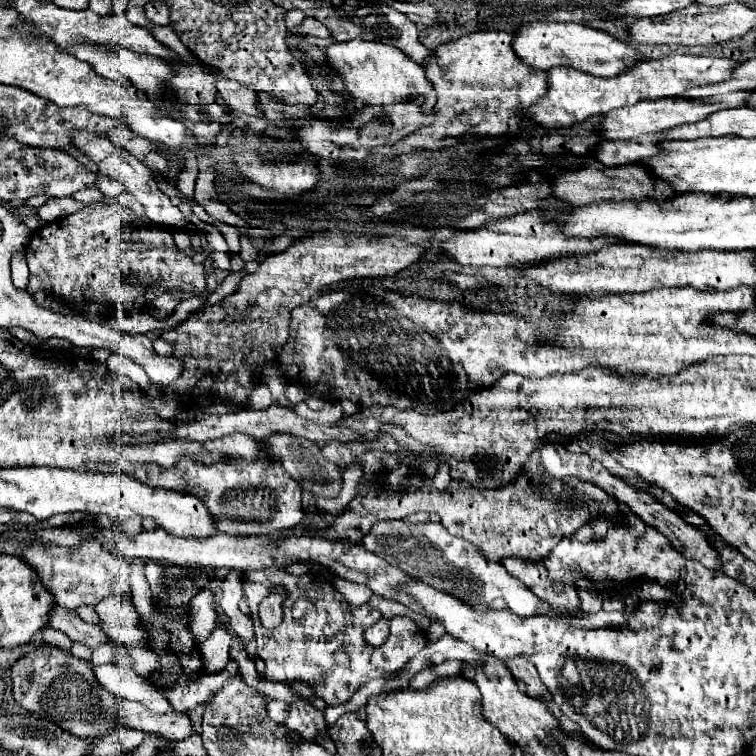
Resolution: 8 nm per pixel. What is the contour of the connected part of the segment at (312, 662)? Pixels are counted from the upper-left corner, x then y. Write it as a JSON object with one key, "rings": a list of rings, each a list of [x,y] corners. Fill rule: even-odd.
{"rings":[[[327,581],[309,583],[303,591],[305,595],[297,589],[287,599],[283,623],[275,629],[266,629],[259,621],[258,607],[269,593],[267,585],[243,584],[243,596],[248,600],[251,617],[255,621],[256,653],[265,661],[265,677],[273,681],[303,679],[311,683],[316,694],[325,699],[328,706],[347,703],[355,691],[377,675],[391,675],[403,669],[427,643],[421,629],[409,617],[391,617],[389,623],[394,631],[390,631],[382,645],[372,647],[363,639],[363,633],[382,617],[379,611],[369,605],[351,607],[347,599]]]}

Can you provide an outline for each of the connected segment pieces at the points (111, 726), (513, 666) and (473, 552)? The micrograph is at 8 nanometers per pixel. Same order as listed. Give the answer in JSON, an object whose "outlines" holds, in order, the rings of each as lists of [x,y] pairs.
{"outlines":[[[[41,645],[37,651],[19,657],[11,667],[11,681],[13,697],[25,711],[47,715],[47,719],[77,737],[107,735],[119,725],[115,697],[95,681],[91,663],[77,659],[55,645]]],[[[516,656],[511,659],[507,659],[505,662],[507,669],[511,669],[513,677],[517,681],[523,681],[527,683],[529,687],[529,697],[539,697],[543,695],[545,699],[551,699],[551,695],[547,693],[547,689],[543,687],[543,683],[539,681],[539,675],[535,671],[535,665],[531,665],[531,660],[524,656]]],[[[385,519],[377,521],[367,535],[363,535],[361,545],[379,555],[381,559],[389,561],[391,565],[399,567],[409,577],[415,577],[419,581],[427,581],[429,585],[435,585],[435,589],[447,591],[449,595],[459,597],[461,601],[471,605],[491,603],[497,597],[507,601],[507,609],[521,615],[539,615],[537,603],[539,599],[515,577],[507,573],[507,569],[501,563],[493,563],[485,559],[479,549],[475,549],[469,541],[451,537],[447,529],[441,523],[405,523],[403,519]]]]}

